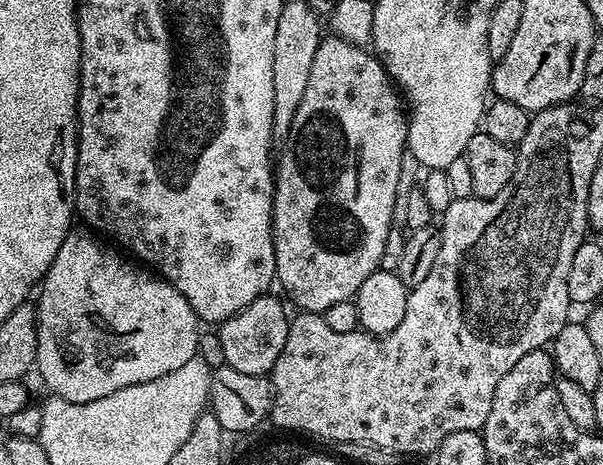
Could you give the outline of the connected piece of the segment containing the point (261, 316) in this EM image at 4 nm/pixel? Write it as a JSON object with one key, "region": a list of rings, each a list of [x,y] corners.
{"region":[[[272,296],[254,299],[254,303],[242,307],[242,311],[219,322],[218,332],[222,339],[224,364],[234,367],[234,371],[242,371],[242,375],[263,377],[271,374],[278,355],[282,355],[282,347],[286,347],[290,313],[284,310],[283,300],[280,302]]]}

